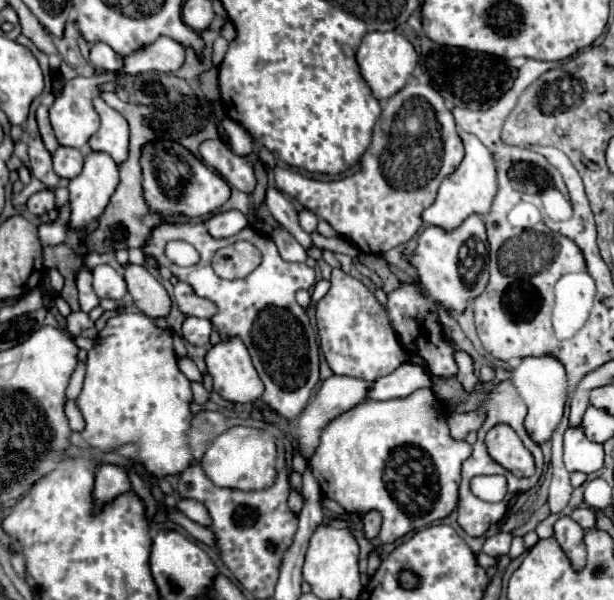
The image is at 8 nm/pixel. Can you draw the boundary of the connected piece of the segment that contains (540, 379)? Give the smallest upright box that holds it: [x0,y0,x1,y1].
[511,356,567,444]

